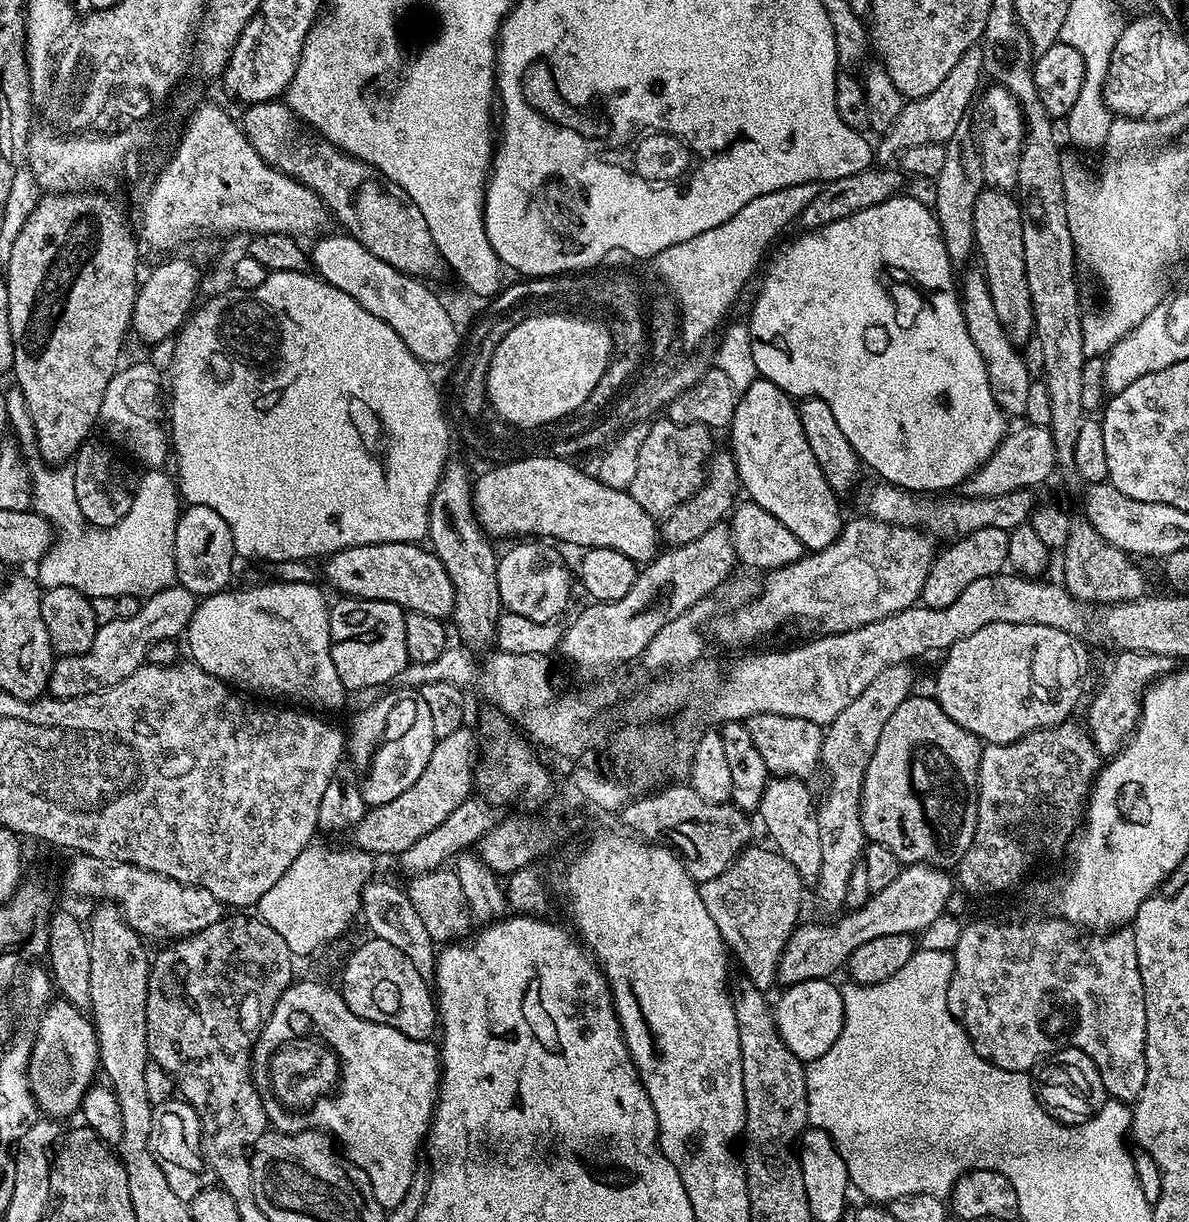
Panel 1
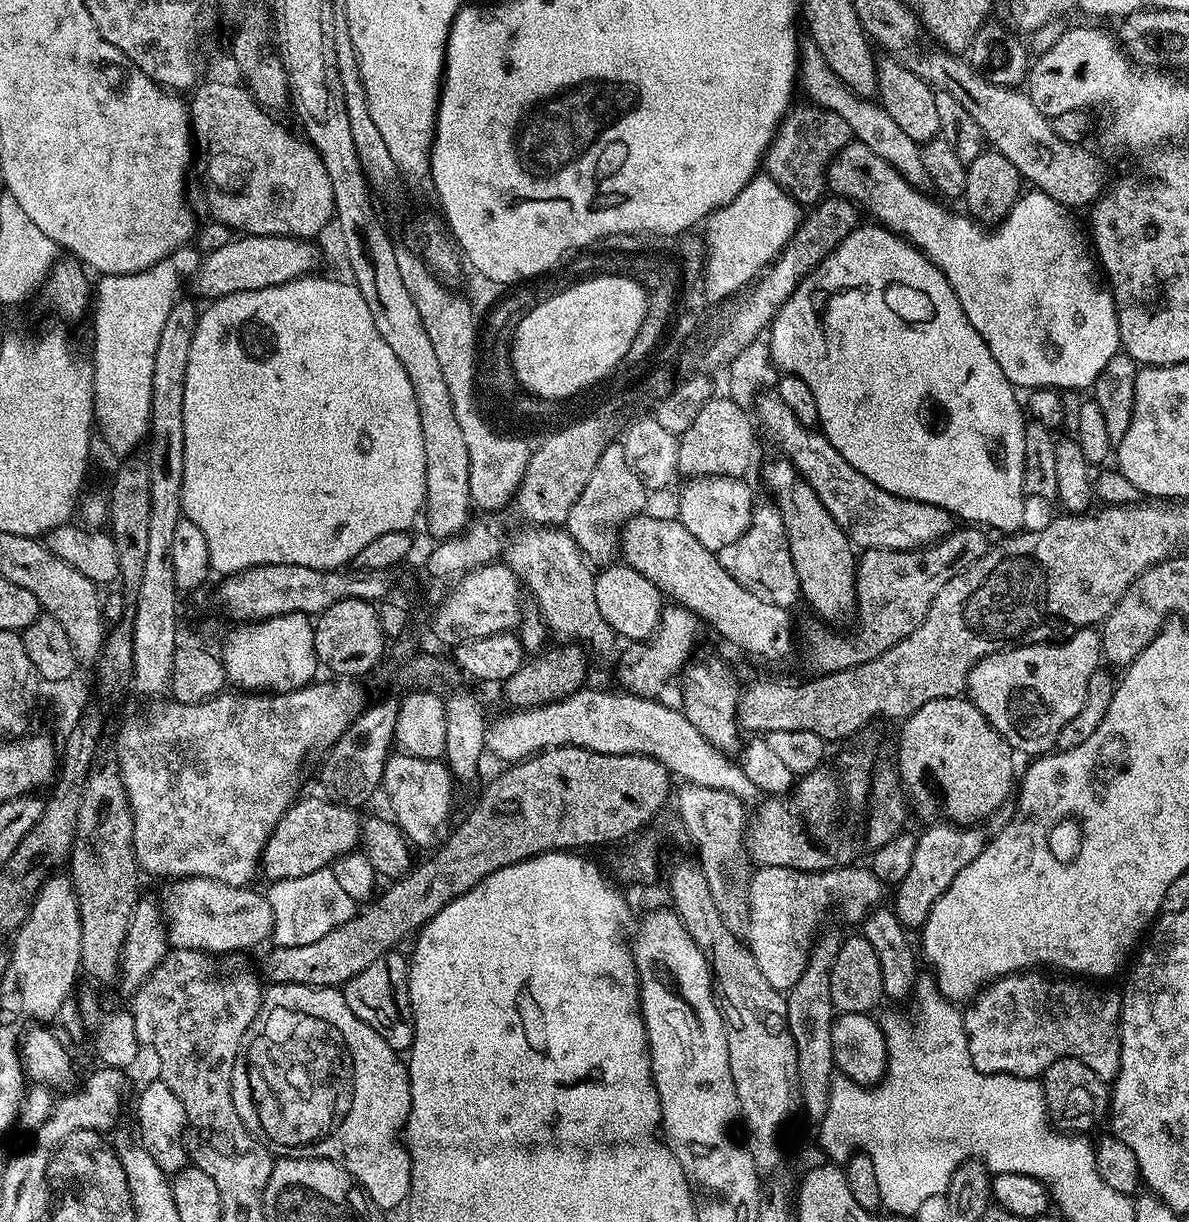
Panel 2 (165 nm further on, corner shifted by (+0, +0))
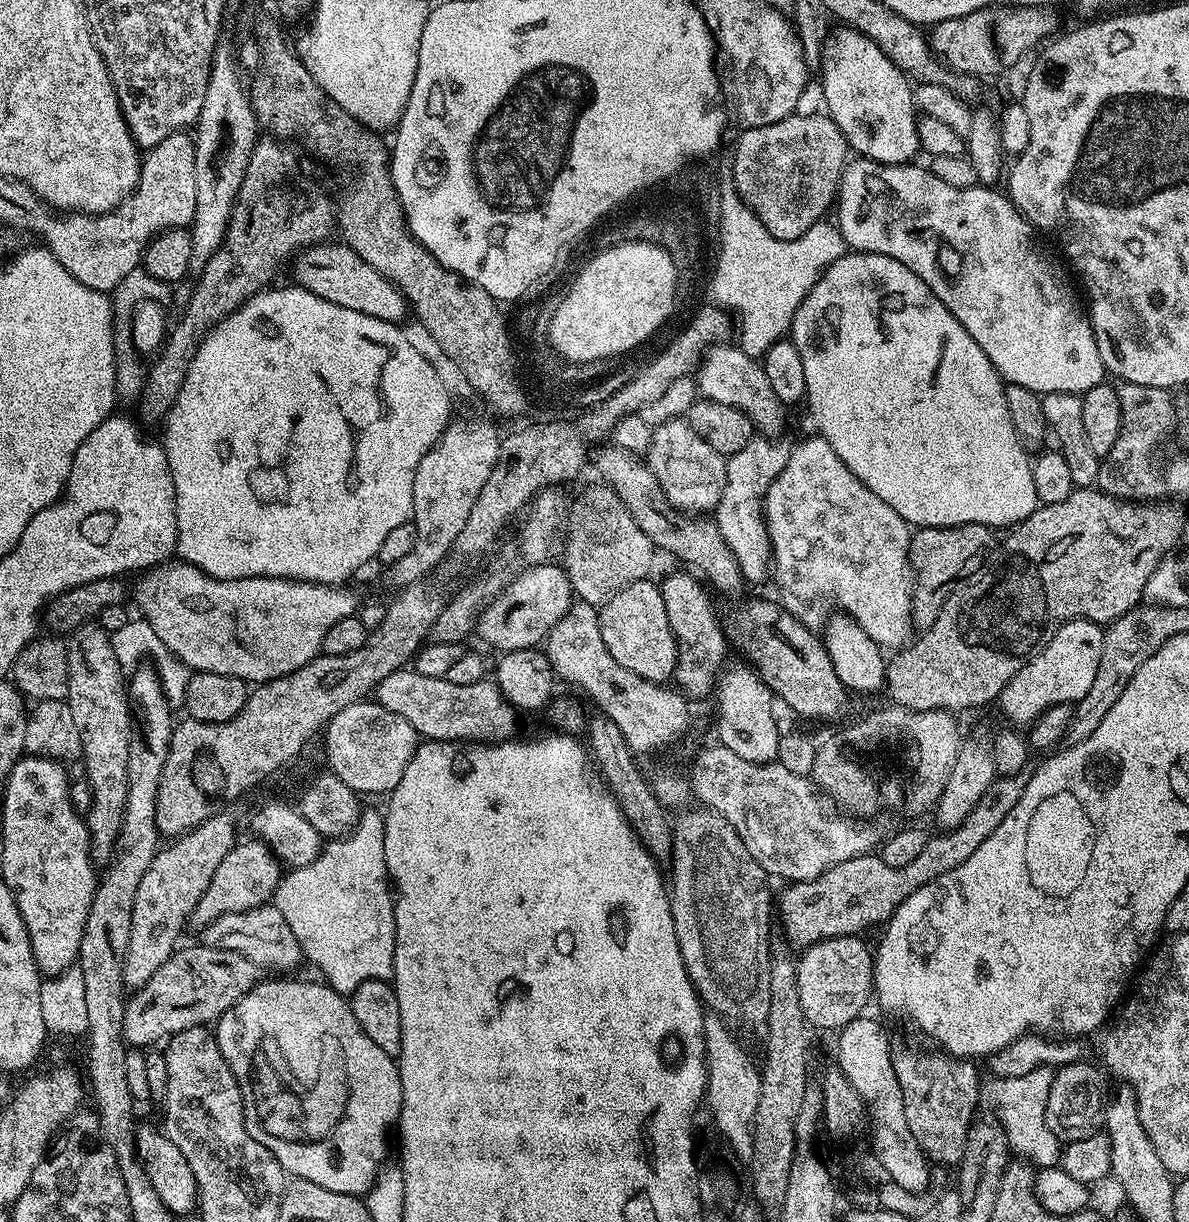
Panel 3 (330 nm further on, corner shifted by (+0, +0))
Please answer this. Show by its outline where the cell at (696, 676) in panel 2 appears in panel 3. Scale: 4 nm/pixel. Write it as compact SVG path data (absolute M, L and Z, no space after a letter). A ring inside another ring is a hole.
M687 570L672 572L665 580L659 581L662 602L666 606L666 622L670 622L670 630L674 634L676 643L676 670L674 673L674 684L685 697L704 696L713 691L716 686L716 678L725 667L724 644L726 645L726 632L722 627L722 620L716 617L712 609L712 600L709 589L700 580Z

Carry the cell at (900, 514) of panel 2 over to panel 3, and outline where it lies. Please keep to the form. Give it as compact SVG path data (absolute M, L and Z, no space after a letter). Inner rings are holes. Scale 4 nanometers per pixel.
M726 348L715 349L712 355L704 353L694 373L694 381L699 395L703 397L703 399L722 402L722 406L734 406L738 410L745 412L752 420L752 427L757 433L763 434L769 438L776 438L781 435L779 432L784 428L784 412L786 412L786 405L776 397L774 390L770 390L770 381L766 378L764 365L757 357L755 360L753 355L748 352L740 355L739 352L728 351Z

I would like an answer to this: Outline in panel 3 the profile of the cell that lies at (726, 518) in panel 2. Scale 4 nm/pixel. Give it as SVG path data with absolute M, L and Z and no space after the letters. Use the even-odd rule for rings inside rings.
M687 419L671 420L655 425L650 446L646 453L648 469L658 478L662 494L685 514L711 513L722 498L722 486L726 482L726 457L710 442L698 438Z

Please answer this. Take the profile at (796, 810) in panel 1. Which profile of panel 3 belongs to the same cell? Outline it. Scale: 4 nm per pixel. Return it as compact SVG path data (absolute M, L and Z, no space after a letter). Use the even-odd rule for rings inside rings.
M725 667L716 678L716 736L720 739L717 741L719 747L746 758L746 762L771 764L778 754L778 742L782 735L782 729L776 725L776 716L772 713L774 697L751 667L743 667Z

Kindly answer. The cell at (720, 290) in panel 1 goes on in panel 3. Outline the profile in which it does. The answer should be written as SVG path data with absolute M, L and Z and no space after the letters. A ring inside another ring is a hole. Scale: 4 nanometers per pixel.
M727 190L724 196L724 255L716 276L716 294L732 307L739 307L744 332L750 338L775 337L780 324L791 329L792 319L806 294L819 282L825 270L849 251L835 223L821 222L810 226L806 234L794 240L778 240L755 221L740 202Z

